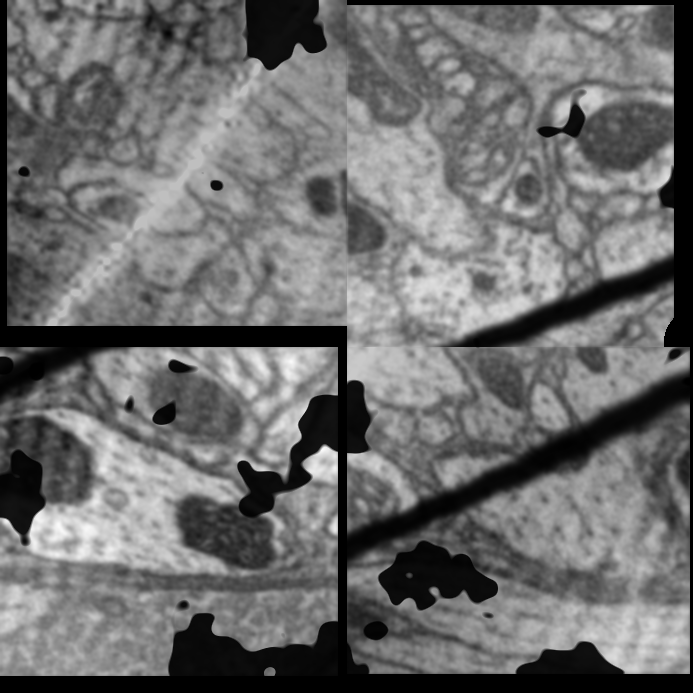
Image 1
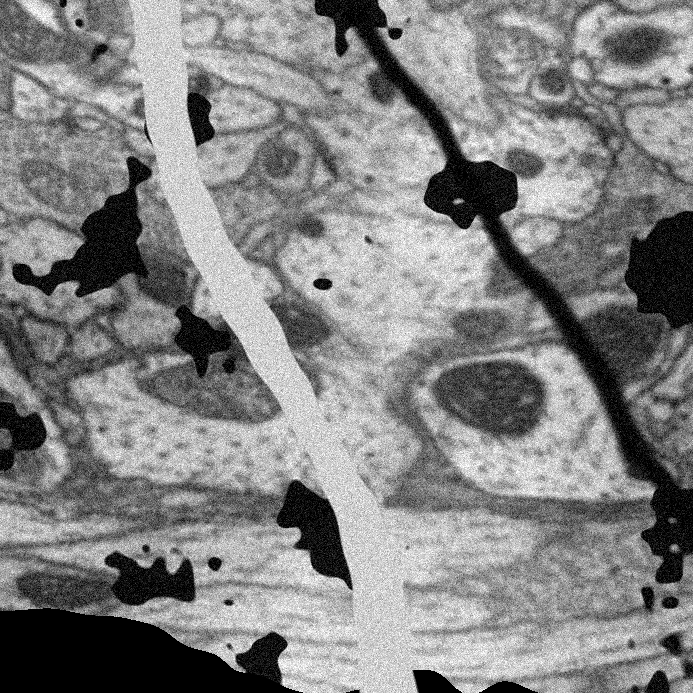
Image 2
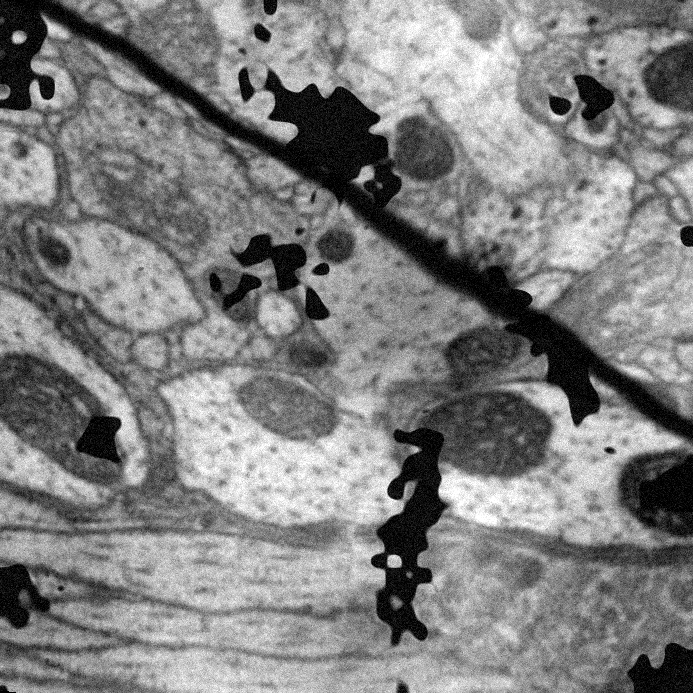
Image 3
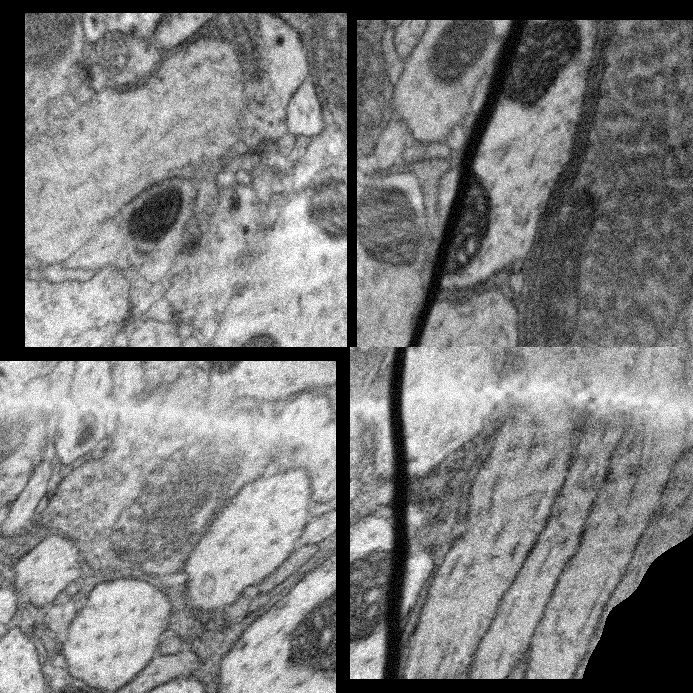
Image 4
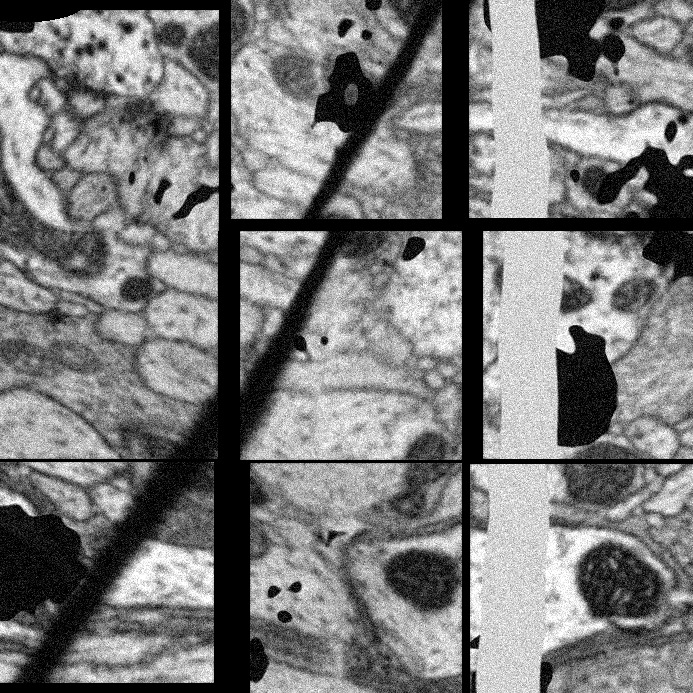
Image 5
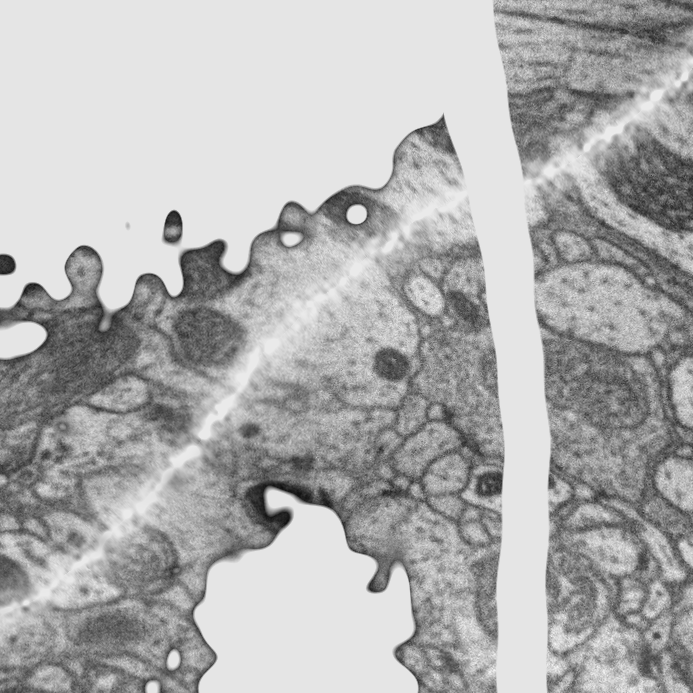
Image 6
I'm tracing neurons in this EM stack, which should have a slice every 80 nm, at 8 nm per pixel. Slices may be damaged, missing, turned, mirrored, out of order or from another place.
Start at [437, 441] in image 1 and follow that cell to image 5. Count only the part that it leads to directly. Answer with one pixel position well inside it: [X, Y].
[118, 505]

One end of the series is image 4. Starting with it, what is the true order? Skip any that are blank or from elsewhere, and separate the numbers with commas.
4, 6, 3, 1, 2, 5

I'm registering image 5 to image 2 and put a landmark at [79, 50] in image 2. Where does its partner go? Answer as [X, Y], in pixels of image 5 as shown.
[69, 232]

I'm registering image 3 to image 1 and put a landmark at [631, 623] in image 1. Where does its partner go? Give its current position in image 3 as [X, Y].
[344, 558]

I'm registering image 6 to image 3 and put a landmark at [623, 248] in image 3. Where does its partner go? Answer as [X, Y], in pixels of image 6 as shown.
[43, 423]

